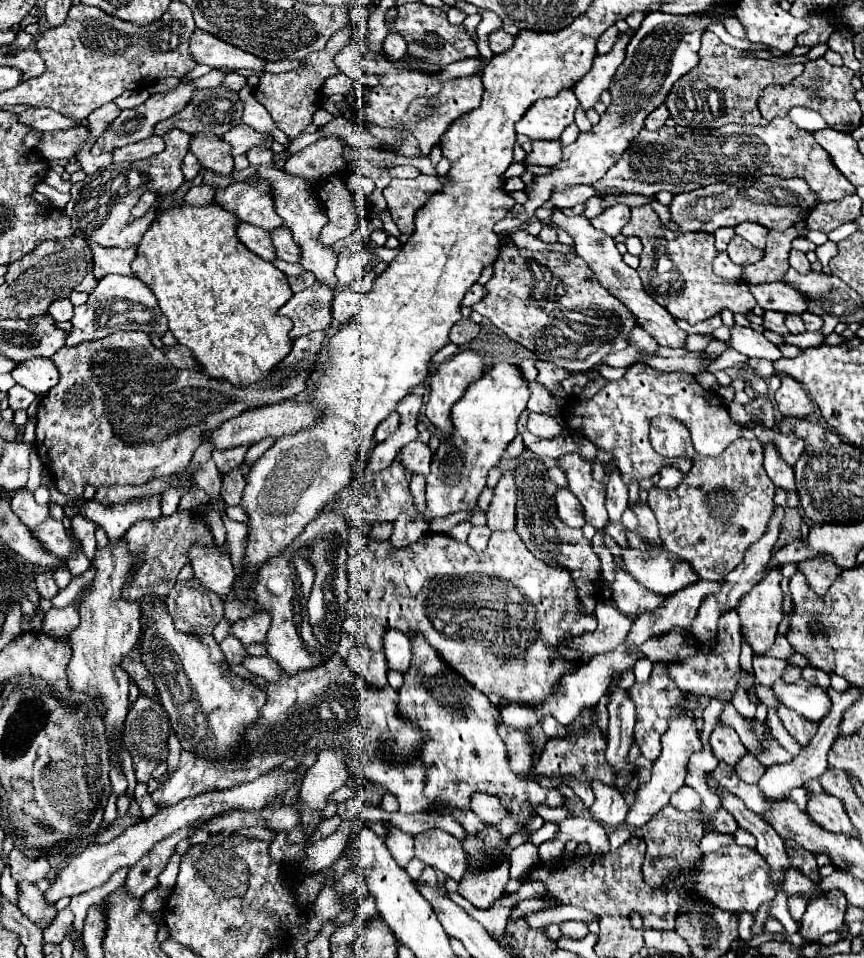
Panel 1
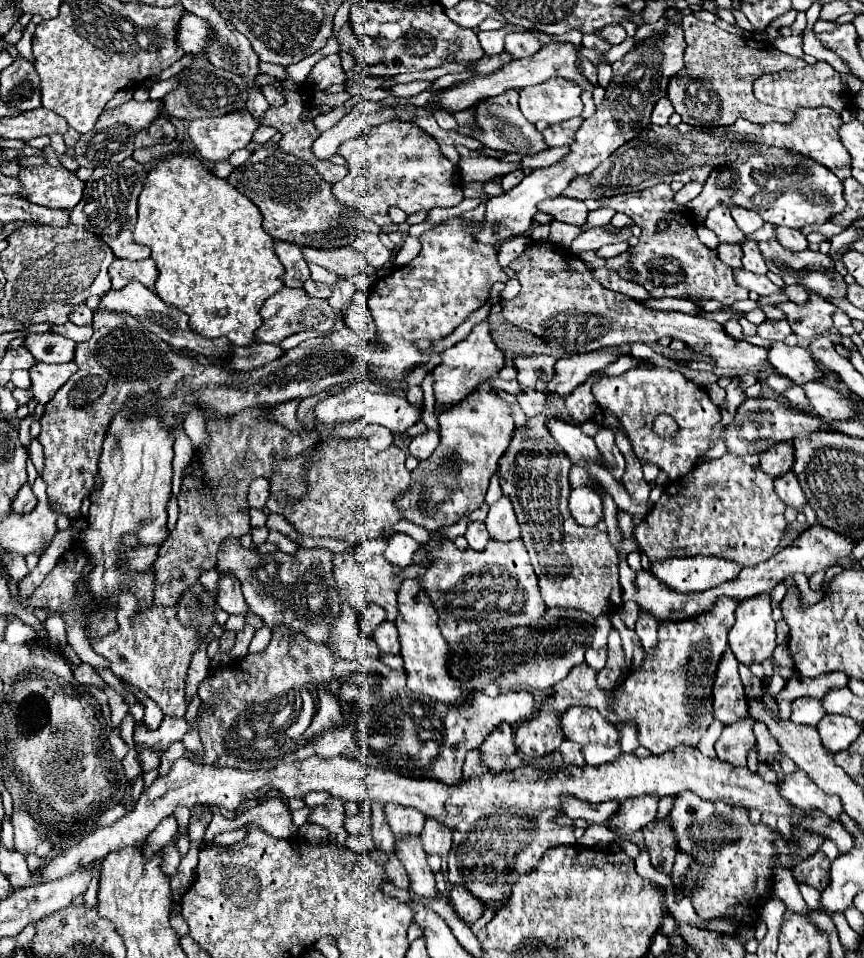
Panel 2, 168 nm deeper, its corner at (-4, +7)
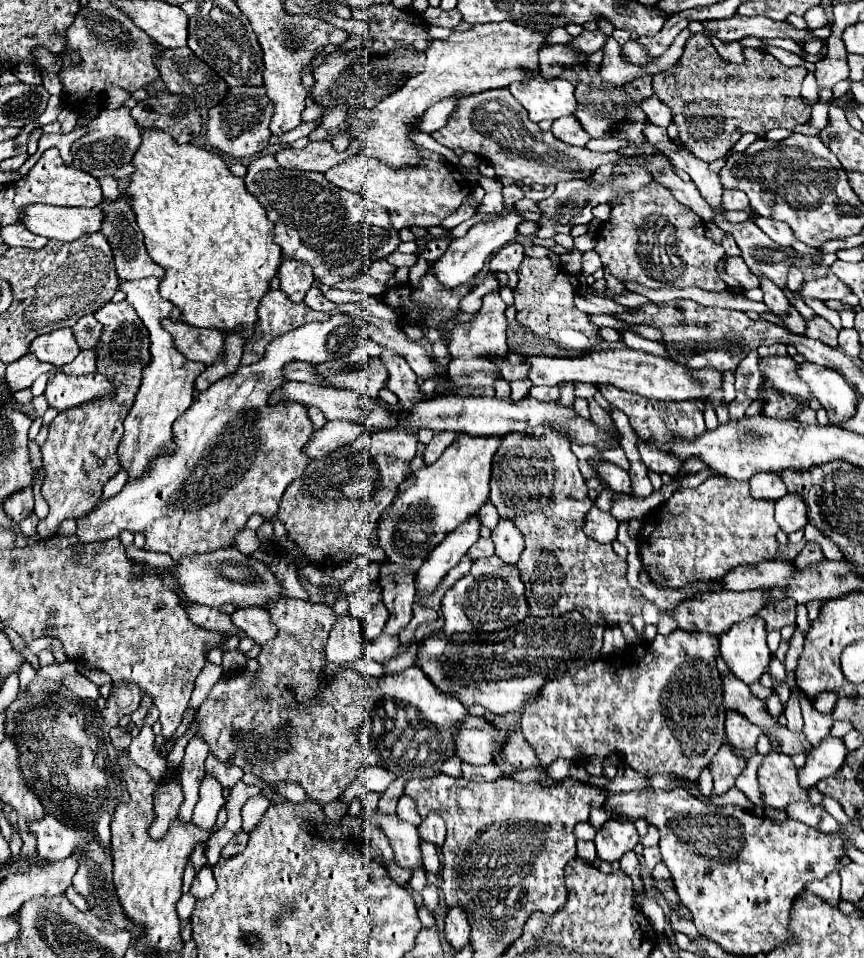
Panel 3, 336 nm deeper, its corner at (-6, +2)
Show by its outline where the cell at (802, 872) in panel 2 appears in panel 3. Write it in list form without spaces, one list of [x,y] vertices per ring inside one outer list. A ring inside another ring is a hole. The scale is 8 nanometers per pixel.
[[[831,871],[827,877],[823,879],[815,879],[815,881],[809,881],[807,891],[815,893],[817,897],[821,897],[825,903],[829,905],[837,905],[839,903],[839,873],[837,871]]]

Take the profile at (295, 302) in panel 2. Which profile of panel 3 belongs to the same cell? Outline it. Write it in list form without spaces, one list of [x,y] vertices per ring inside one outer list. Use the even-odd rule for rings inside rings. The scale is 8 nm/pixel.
[[[283,291],[267,293],[267,297],[263,297],[263,301],[259,305],[257,315],[259,315],[259,319],[257,319],[255,333],[253,333],[251,341],[245,341],[245,345],[243,345],[241,365],[251,365],[251,363],[261,361],[267,345],[275,337],[279,337],[295,327],[301,327],[303,323],[327,321],[331,317],[331,313],[313,311],[305,303],[295,303],[295,301],[287,299],[287,295]]]

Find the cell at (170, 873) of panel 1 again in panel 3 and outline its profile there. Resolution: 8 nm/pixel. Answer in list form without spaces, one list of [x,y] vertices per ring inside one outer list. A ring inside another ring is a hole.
[[[205,777],[201,781],[199,787],[199,801],[195,805],[193,811],[193,825],[211,831],[215,827],[217,821],[217,813],[221,811],[221,807],[225,805],[225,797],[223,797],[223,787],[213,779],[213,777]]]

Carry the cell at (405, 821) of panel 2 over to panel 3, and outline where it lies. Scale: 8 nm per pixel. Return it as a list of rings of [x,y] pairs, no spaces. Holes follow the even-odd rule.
[[[401,797],[397,805],[397,817],[403,821],[409,821],[413,825],[421,825],[421,815],[415,809],[415,803],[409,797]]]

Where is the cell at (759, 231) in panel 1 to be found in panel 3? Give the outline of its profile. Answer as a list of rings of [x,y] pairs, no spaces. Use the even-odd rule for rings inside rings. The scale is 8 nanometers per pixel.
[[[723,191],[723,207],[725,209],[733,209],[733,211],[749,211],[749,217],[747,221],[755,221],[755,213],[751,211],[749,207],[749,201],[747,201],[747,195],[743,191]]]

